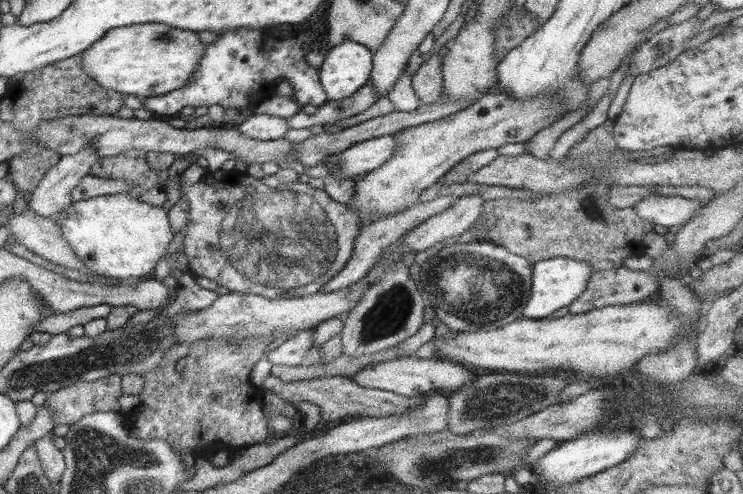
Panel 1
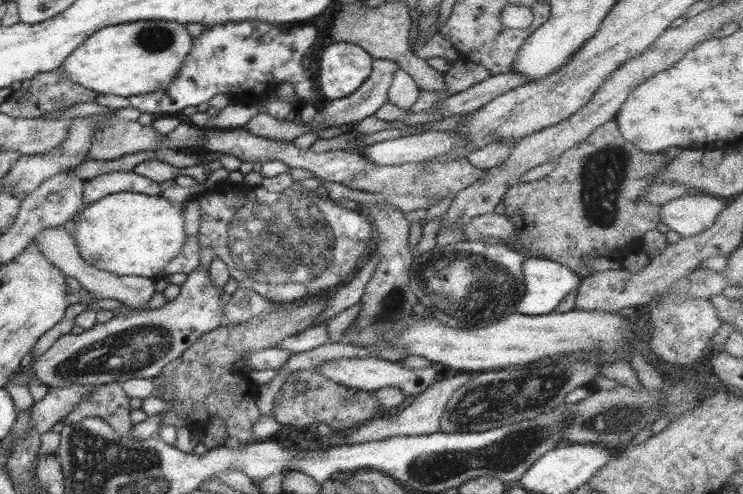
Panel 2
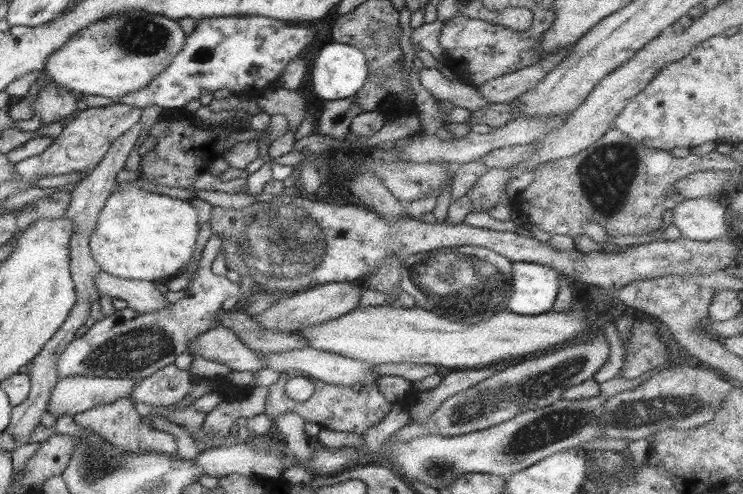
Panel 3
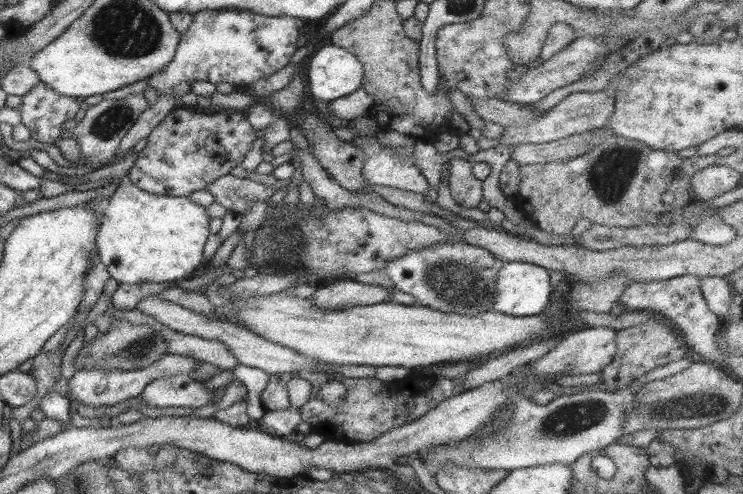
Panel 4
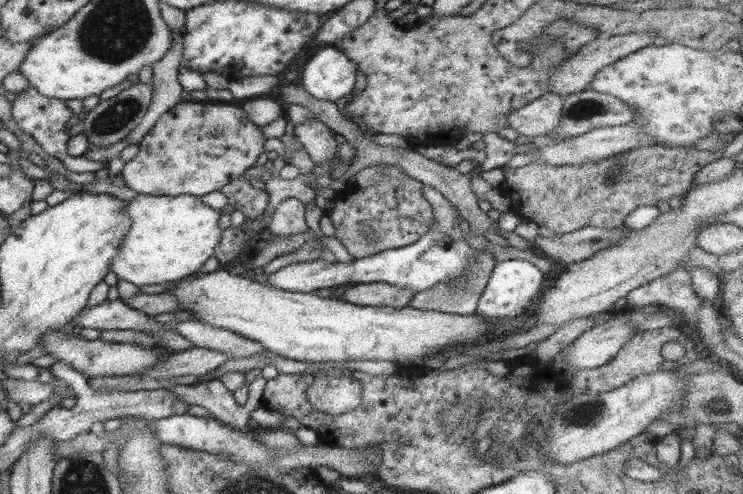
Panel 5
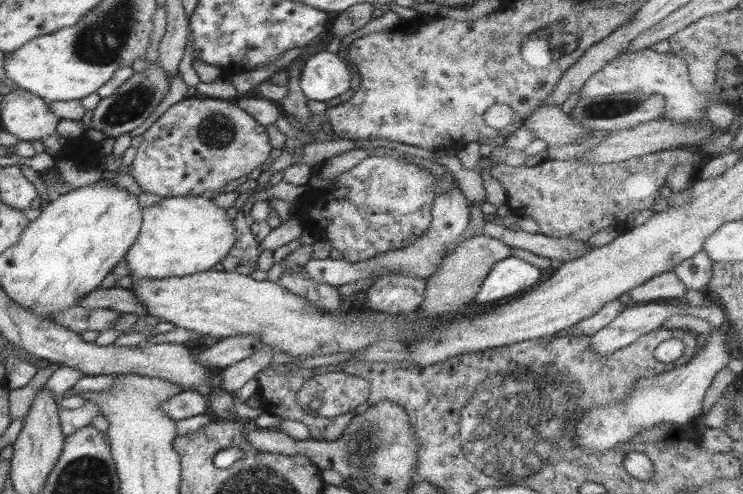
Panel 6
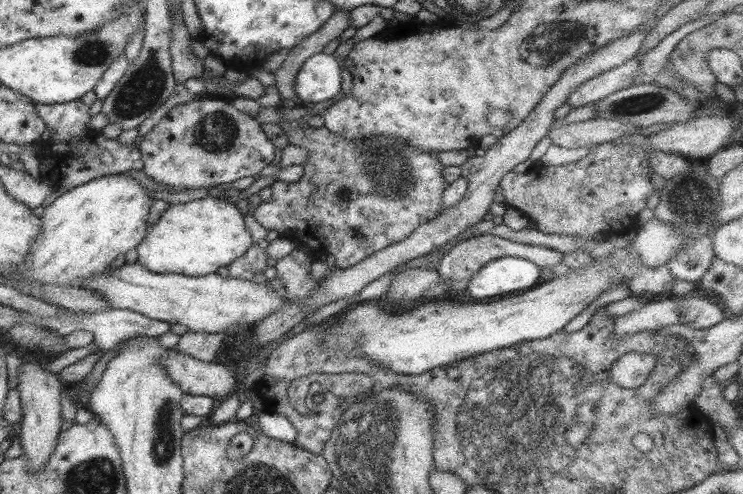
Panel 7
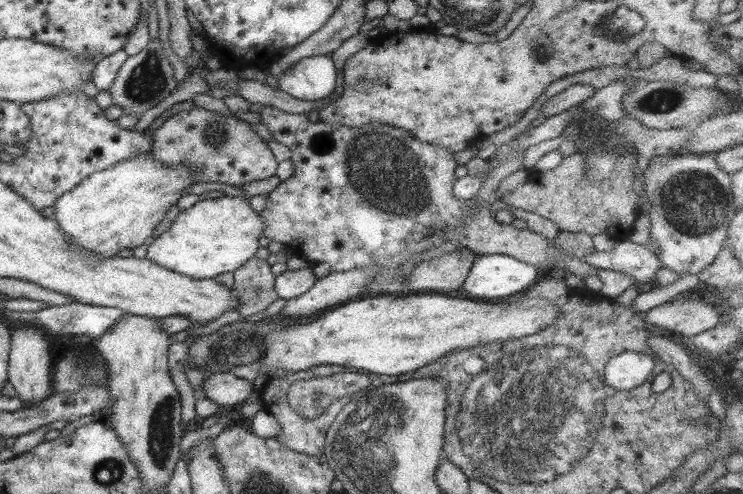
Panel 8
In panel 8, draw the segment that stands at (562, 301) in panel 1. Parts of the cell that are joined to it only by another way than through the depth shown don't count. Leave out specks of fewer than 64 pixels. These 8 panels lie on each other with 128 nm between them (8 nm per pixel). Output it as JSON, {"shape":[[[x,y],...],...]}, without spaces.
{"shape":[[[504,253],[479,255],[461,286],[466,296],[504,298],[530,289],[541,270]]]}

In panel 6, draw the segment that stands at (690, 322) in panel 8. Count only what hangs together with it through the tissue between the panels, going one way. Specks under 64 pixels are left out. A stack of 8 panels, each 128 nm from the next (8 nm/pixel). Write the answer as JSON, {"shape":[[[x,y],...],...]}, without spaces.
{"shape":[[[682,302],[679,305],[664,305],[659,303],[643,303],[636,304],[636,306],[628,306],[624,309],[620,314],[612,320],[612,322],[596,332],[596,334],[592,335],[592,348],[594,348],[593,352],[598,357],[606,357],[607,355],[616,353],[617,350],[622,348],[626,348],[626,346],[630,346],[630,344],[634,344],[638,337],[644,336],[649,332],[652,332],[654,329],[662,326],[662,324],[668,320],[668,318],[672,315],[676,314],[685,314],[690,317],[698,317],[702,318],[708,322],[710,322],[712,328],[718,328],[721,324],[726,322],[725,310],[721,309],[717,305],[709,305],[709,306],[689,306],[686,302]]]}

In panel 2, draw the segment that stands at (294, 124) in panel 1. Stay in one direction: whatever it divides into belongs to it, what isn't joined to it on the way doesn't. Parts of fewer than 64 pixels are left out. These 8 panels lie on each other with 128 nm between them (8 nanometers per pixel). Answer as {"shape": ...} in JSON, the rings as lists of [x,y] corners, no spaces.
{"shape":[[[375,59],[370,76],[352,94],[329,101],[325,108],[319,109],[309,124],[324,122],[326,126],[342,126],[358,122],[376,114],[384,102],[389,100],[389,90],[394,73],[399,66],[386,59]]]}

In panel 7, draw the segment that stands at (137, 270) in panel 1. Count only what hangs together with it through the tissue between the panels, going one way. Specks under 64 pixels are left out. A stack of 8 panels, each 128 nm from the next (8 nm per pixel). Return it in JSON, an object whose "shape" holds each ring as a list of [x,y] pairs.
{"shape":[[[222,196],[206,197],[186,203],[170,204],[160,219],[153,226],[148,227],[146,237],[137,248],[137,262],[142,264],[146,270],[152,270],[156,274],[170,272],[184,276],[206,276],[216,273],[220,266],[228,266],[242,257],[250,249],[252,243],[250,232],[244,221],[244,214],[237,209],[236,203],[228,202]]]}

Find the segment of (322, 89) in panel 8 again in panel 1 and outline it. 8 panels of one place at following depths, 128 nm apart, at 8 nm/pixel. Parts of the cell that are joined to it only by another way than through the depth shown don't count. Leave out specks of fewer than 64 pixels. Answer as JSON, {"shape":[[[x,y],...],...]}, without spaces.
{"shape":[[[344,41],[328,48],[319,66],[320,80],[327,100],[342,100],[358,92],[371,80],[374,53],[359,42]]]}

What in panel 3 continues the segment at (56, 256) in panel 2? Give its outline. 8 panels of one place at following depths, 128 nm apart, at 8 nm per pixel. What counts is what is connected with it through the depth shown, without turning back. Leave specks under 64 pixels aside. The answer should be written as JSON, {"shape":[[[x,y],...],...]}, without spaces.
{"shape":[[[102,271],[94,280],[96,280],[94,286],[98,288],[100,297],[109,296],[124,300],[128,308],[139,313],[150,313],[172,305],[164,294],[158,291],[155,281],[127,279]]]}

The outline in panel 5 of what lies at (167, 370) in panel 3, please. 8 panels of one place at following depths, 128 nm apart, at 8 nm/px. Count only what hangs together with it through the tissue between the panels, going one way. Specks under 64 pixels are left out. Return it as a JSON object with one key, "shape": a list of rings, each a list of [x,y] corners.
{"shape":[[[263,377],[257,378],[249,386],[249,399],[245,406],[239,406],[235,402],[233,392],[227,390],[219,379],[209,380],[209,382],[203,382],[203,384],[197,385],[184,385],[176,384],[171,386],[168,390],[173,393],[180,401],[186,402],[188,405],[201,406],[206,408],[212,413],[212,418],[220,421],[224,425],[232,427],[234,430],[244,432],[245,434],[252,434],[248,432],[246,425],[248,420],[255,416],[255,412],[258,408],[263,406],[263,391],[267,381]]]}

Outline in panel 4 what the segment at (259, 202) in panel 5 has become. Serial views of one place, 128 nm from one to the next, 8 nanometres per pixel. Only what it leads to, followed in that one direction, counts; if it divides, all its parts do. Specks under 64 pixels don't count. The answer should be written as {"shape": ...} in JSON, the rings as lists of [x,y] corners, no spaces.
{"shape":[[[230,175],[216,178],[206,190],[214,196],[215,201],[228,211],[246,214],[254,202],[267,202],[275,193],[272,187],[254,182],[248,178],[238,178]]]}

